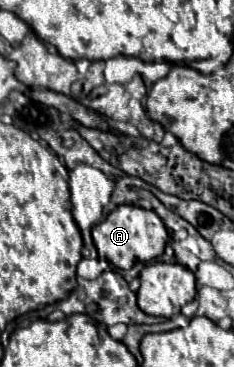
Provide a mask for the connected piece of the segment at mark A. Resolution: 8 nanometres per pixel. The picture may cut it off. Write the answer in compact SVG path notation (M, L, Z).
M120 205L92 229L92 239L100 259L110 261L118 269L130 269L138 261L148 263L162 255L169 240L169 233L154 211L146 211L138 205Z

